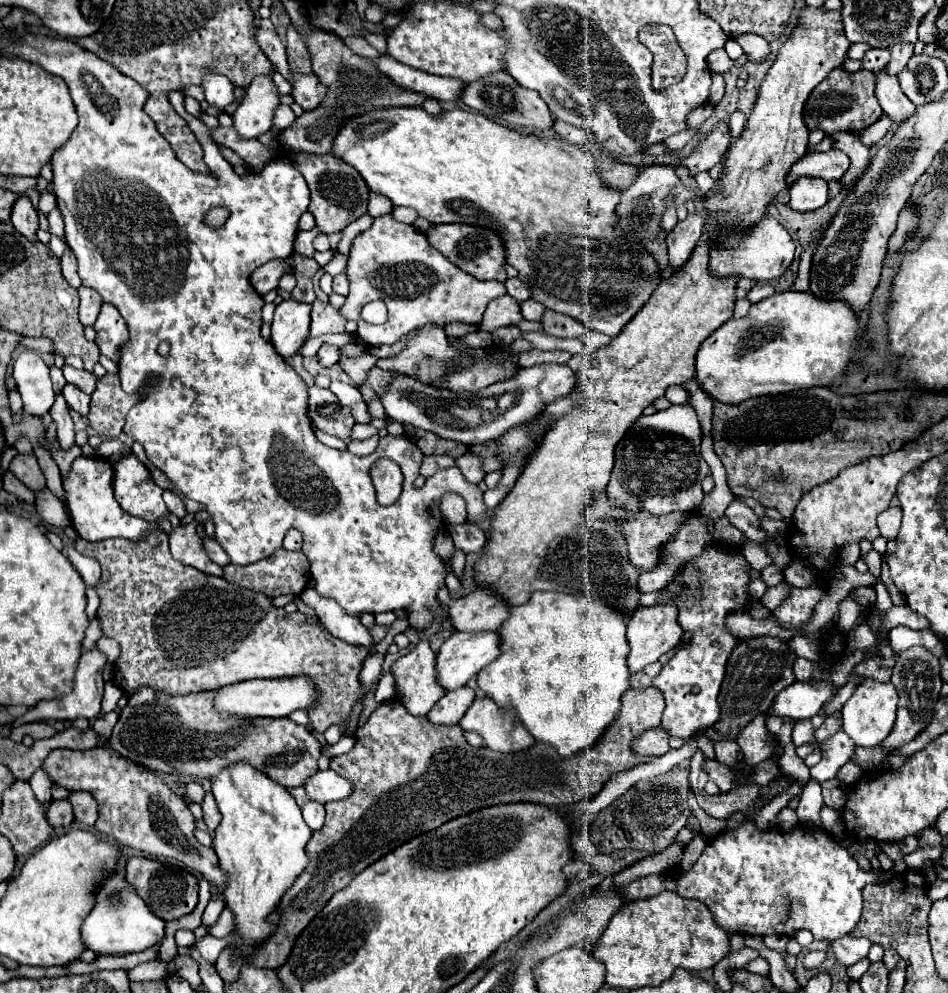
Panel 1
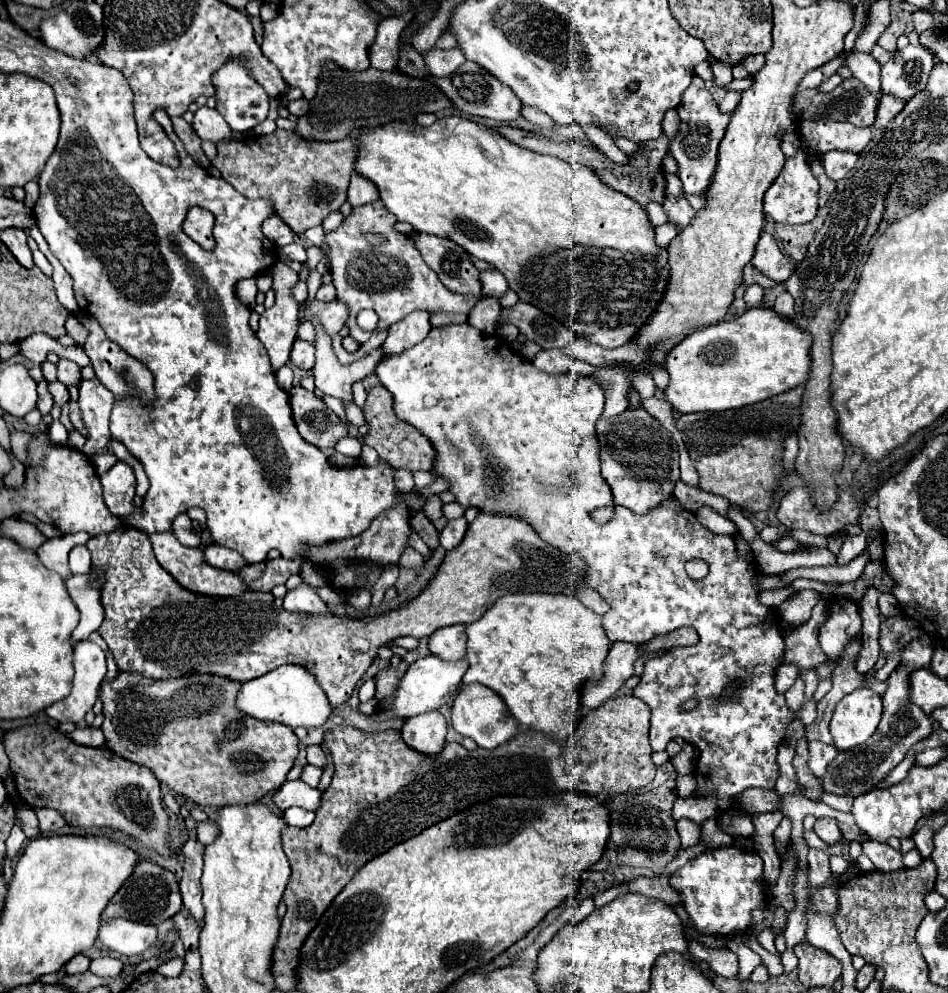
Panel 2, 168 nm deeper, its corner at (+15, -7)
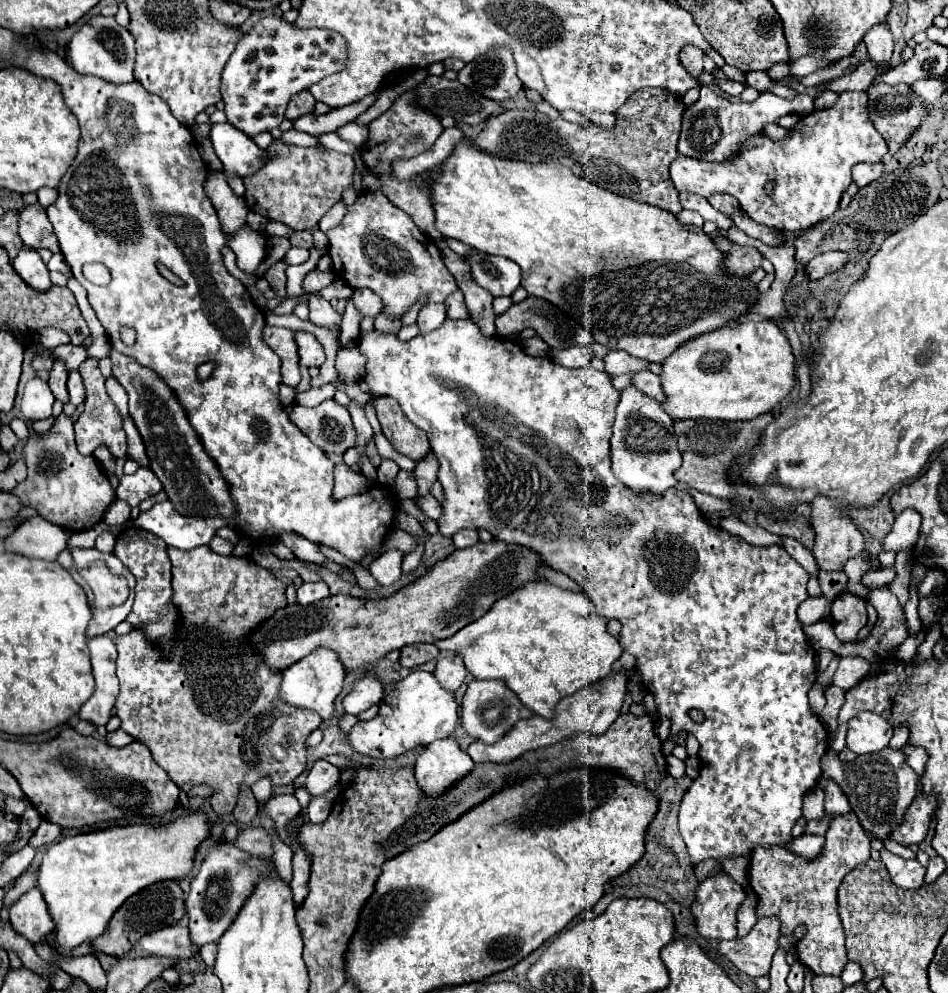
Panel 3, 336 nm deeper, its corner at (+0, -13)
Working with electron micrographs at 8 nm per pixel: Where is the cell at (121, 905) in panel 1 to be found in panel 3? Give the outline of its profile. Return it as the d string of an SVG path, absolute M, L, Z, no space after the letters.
M170 926L156 930L152 934L144 934L138 940L140 948L150 956L174 956L174 958L192 958L198 950L192 950L188 928Z

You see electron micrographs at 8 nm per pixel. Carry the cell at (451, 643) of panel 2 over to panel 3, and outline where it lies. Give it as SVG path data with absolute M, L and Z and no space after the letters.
M452 654L446 658L440 658L436 664L436 678L446 690L458 690L460 684L464 682L468 670L464 666L464 656L462 654Z

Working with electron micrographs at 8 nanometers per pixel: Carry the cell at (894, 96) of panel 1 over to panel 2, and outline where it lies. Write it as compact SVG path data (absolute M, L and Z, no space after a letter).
M849 52L847 54L847 66L851 68L853 76L861 80L867 90L875 96L881 96L881 82L879 82L879 62L869 52Z

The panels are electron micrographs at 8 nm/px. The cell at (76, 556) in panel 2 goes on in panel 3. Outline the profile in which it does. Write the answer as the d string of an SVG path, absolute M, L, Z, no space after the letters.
M104 532L104 534L100 534L98 538L96 538L96 544L94 544L94 548L98 550L98 552L112 552L114 550L114 536L112 534L108 534L108 532Z

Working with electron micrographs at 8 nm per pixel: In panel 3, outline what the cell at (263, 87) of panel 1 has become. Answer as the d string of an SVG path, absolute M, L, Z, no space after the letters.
M262 18L236 46L234 54L224 66L222 72L222 100L226 104L224 112L228 122L236 128L244 130L248 136L256 136L260 132L270 132L280 126L284 120L284 110L288 106L288 98L304 88L304 84L318 82L324 76L330 76L344 68L344 40L330 30L296 30L294 24L284 22L282 18Z

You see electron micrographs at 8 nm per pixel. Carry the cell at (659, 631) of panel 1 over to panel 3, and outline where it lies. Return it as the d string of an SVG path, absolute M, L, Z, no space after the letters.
M618 668L612 670L610 676L602 678L600 682L582 688L580 692L564 698L558 706L556 706L556 718L552 720L544 720L540 716L530 716L524 722L516 722L514 726L514 738L512 736L504 736L500 742L488 746L484 742L472 742L468 746L468 754L474 762L510 762L512 758L534 750L534 748L544 748L550 744L556 744L568 736L572 736L574 732L588 732L588 734L604 734L610 724L620 716L620 708L624 704L624 698L628 694L628 678L624 674L620 674Z

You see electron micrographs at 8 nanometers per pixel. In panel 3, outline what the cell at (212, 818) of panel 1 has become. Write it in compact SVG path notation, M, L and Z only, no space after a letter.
M246 828L240 830L232 844L252 856L272 856L272 846L268 842L268 834L262 828Z

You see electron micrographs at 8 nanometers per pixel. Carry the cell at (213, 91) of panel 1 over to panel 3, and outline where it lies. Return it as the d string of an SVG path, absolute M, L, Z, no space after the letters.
M230 122L212 124L210 140L224 164L224 170L236 172L244 178L252 176L260 170L260 164L264 164L264 150L260 150L248 134L234 128Z

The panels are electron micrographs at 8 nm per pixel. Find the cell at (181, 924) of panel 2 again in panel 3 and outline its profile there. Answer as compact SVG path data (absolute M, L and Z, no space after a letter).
M204 944L200 950L200 956L202 956L206 968L212 968L214 960L216 960L216 944Z

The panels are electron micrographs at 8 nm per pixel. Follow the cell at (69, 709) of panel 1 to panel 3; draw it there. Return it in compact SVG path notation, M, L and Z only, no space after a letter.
M96 636L88 640L88 648L92 656L92 674L96 680L96 690L76 716L80 720L92 722L94 726L106 726L118 694L116 646L108 636Z

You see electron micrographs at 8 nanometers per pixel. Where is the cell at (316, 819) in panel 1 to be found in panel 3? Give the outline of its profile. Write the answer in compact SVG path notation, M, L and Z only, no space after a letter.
M314 798L310 804L308 804L308 820L312 824L322 824L328 814L330 814L330 808L332 808L332 802L324 800L324 798Z

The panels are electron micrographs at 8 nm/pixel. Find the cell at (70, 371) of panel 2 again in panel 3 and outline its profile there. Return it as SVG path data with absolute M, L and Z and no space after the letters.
M88 358L80 364L78 368L82 380L84 380L84 388L86 388L86 402L84 402L84 412L78 416L78 420L74 422L74 430L76 430L76 446L80 450L80 454L90 456L96 446L106 444L110 448L114 458L123 458L126 456L126 434L124 434L122 418L116 418L116 406L112 406L106 390L104 390L104 376L98 370L98 360Z

